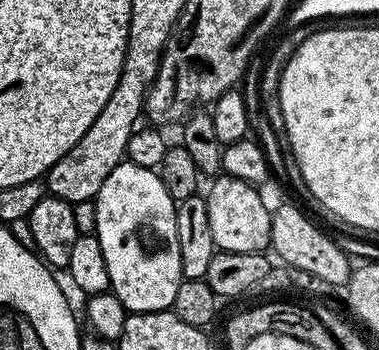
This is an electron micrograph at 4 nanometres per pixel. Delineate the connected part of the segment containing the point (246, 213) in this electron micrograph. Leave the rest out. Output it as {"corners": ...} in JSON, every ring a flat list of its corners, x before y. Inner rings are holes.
{"corners":[[219,176,214,179,211,191,206,191,205,197,209,208,209,232,213,232,213,240,219,250,229,252,263,252,271,244,271,210,263,203,260,191,249,185,245,180]]}

